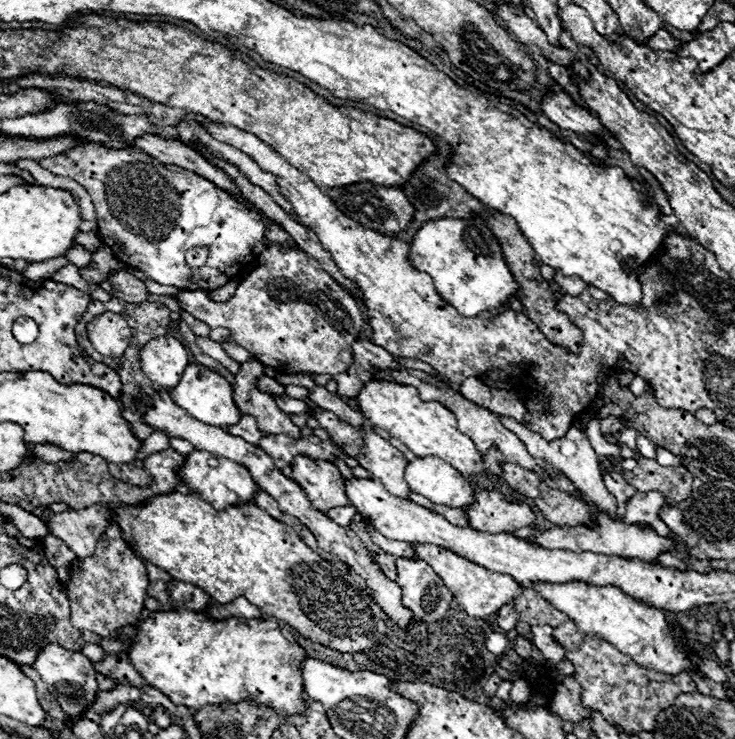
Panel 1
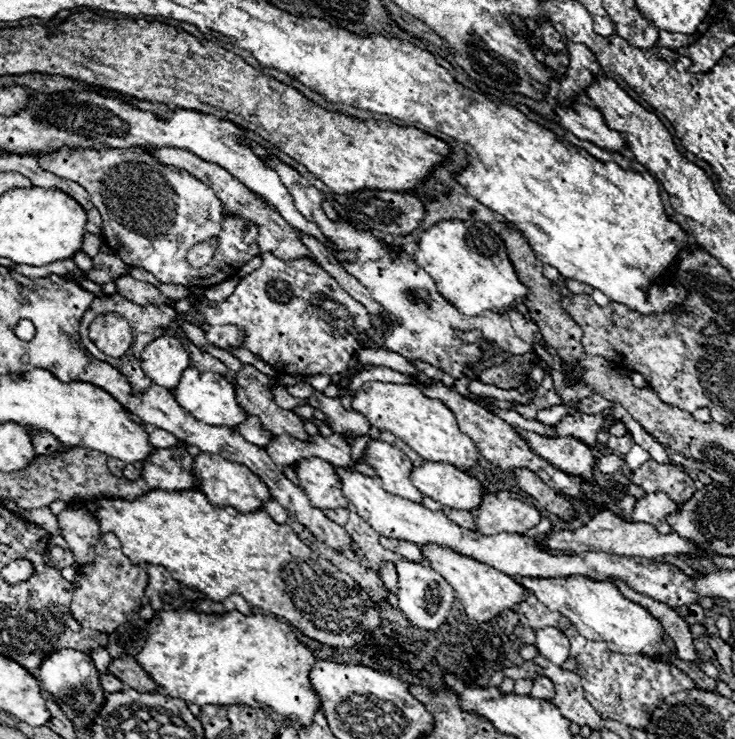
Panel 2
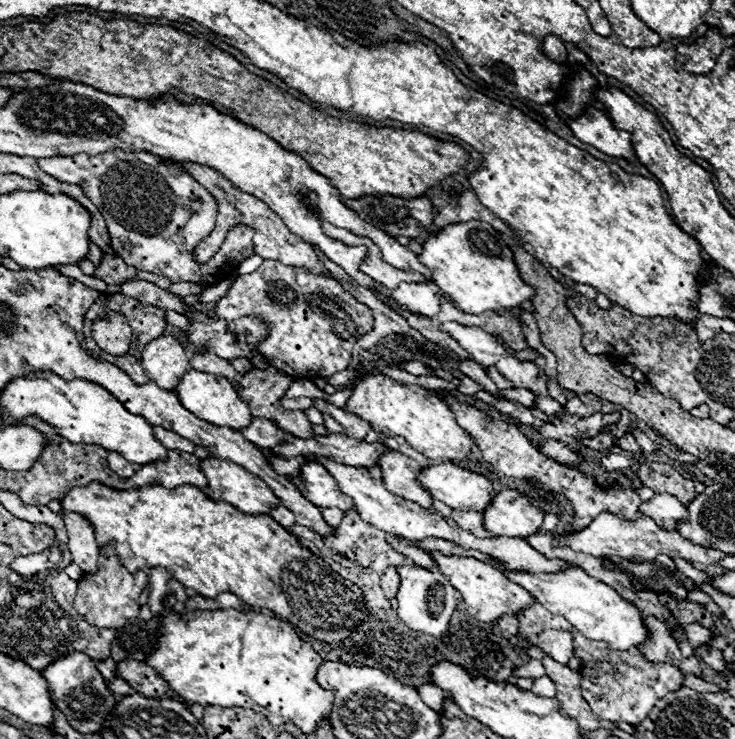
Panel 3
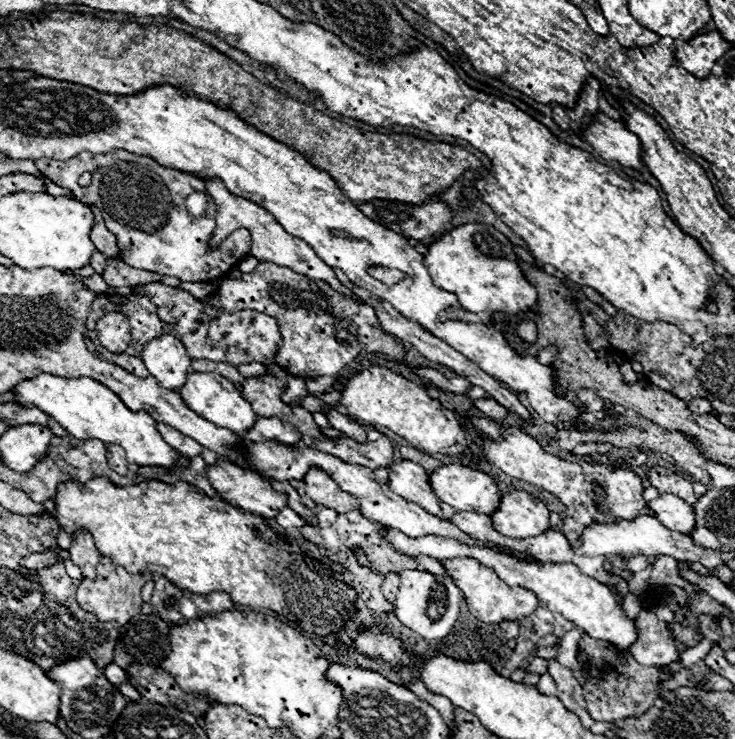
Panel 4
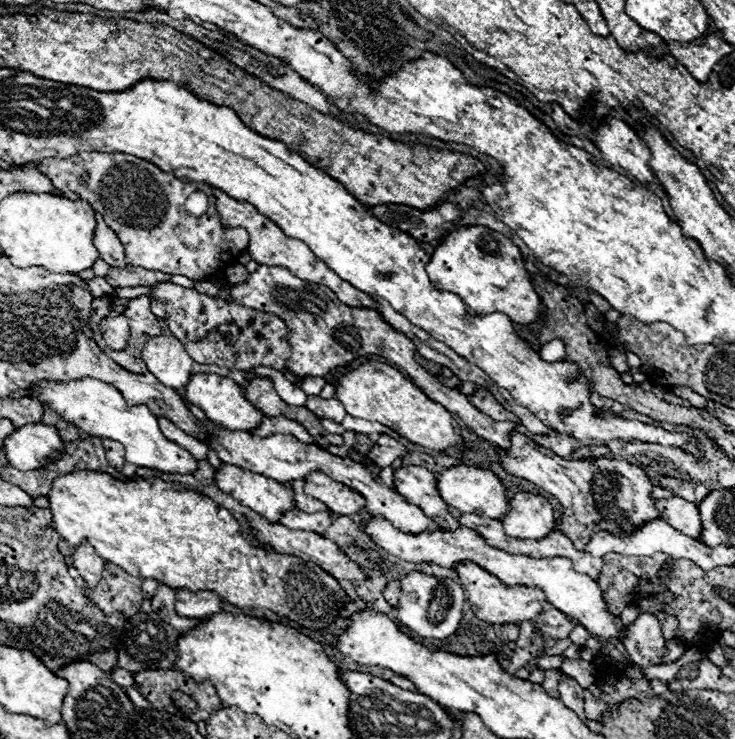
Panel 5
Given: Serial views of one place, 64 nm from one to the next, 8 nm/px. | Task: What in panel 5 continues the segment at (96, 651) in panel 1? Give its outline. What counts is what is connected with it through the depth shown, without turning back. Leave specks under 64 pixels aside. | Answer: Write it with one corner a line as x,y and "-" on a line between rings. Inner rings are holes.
114,670
112,674
110,674
110,678
112,680
116,680
120,686
124,686
124,688
134,688
136,684
134,684
134,676
132,674
128,674
126,670

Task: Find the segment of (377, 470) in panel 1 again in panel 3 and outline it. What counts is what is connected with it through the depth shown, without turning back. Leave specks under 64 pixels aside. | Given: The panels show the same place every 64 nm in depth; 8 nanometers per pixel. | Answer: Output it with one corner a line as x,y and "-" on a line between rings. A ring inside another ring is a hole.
390,450
380,460
380,470
384,476
386,490
390,490
392,494
396,494
400,498
412,500
412,502
416,502
428,510
434,510
432,496
418,482
418,474
422,472
422,468
418,466
416,460
404,456
400,452

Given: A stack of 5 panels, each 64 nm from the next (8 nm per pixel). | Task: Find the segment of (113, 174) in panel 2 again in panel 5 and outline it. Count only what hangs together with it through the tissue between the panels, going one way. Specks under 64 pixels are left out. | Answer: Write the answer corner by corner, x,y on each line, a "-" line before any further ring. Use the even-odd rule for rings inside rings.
74,154
72,158
44,158
44,162
38,162
38,168
64,198
86,200
104,216
106,224
118,234
132,266
206,280
230,266
240,250
248,248
248,232
244,228
226,228
220,222
210,186
180,182
142,158
132,158
130,154
-
84,174
88,174
86,182
82,182
-
198,190
208,196
210,206
206,214
196,218
186,212
184,202

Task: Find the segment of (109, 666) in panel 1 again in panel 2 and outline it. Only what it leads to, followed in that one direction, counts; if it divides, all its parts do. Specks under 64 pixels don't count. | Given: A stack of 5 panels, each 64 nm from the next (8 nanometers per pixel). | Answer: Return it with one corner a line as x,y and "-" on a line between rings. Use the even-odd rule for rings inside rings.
114,658
110,664
110,674
114,674
116,678
120,678
124,682
124,686
134,688
136,692
162,692
162,686
158,686
156,682
152,682
152,678
148,678
148,672
134,660
134,658

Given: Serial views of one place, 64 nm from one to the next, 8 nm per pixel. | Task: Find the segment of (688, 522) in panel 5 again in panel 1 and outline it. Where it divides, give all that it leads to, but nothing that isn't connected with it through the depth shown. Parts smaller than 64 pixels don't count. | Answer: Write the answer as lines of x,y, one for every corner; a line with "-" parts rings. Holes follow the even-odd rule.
636,492
636,496
626,502
624,522
628,522
628,524
634,524
634,522
650,524
656,530
656,534
670,536
672,532
660,520
660,510
664,506
668,506
668,502
666,502
666,496
662,492

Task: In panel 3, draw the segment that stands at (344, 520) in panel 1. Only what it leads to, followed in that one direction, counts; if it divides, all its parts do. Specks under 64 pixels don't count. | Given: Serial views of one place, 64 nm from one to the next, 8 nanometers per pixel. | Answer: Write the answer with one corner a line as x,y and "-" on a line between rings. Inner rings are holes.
321,508
320,514
322,514
324,522
328,522
328,526
338,526
344,516
344,512
338,508

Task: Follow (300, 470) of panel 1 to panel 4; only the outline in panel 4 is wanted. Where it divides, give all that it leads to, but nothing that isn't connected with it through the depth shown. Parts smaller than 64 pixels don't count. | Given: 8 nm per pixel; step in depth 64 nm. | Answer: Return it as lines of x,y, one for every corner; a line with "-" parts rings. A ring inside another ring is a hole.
308,470
308,478
304,478
304,484
306,484
306,494
316,504
332,508
338,514
346,514
350,510
360,508
360,500
340,490
340,486
336,486
336,482
328,478
328,474
324,474
322,470

